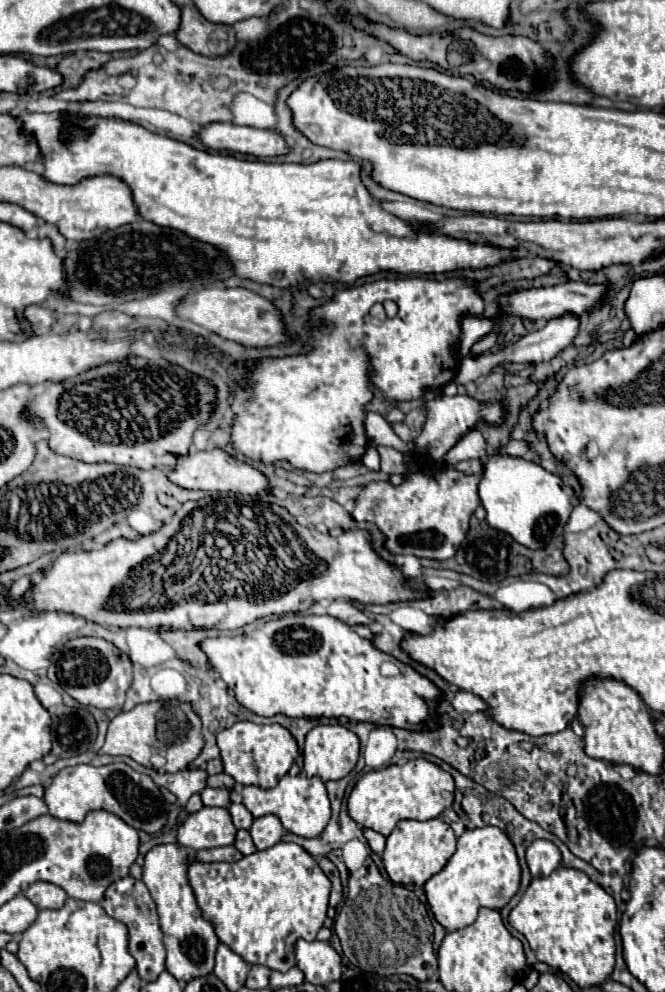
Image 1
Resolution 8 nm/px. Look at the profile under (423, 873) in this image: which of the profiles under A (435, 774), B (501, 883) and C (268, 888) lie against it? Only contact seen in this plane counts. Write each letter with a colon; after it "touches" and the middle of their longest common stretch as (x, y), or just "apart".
A: touches (410, 819)
B: touches (444, 864)
C: apart

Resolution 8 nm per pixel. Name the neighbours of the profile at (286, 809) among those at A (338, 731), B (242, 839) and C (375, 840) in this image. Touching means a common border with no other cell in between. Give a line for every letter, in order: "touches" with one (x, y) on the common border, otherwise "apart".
A: touches (314, 776)
B: apart
C: apart

